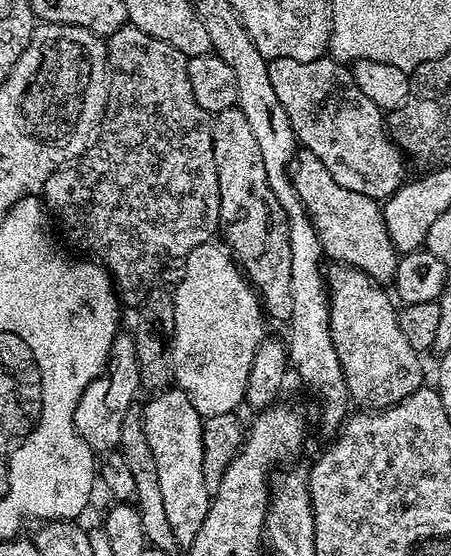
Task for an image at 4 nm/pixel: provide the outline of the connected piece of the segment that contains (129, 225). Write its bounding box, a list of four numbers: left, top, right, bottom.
[42,24,221,308]

